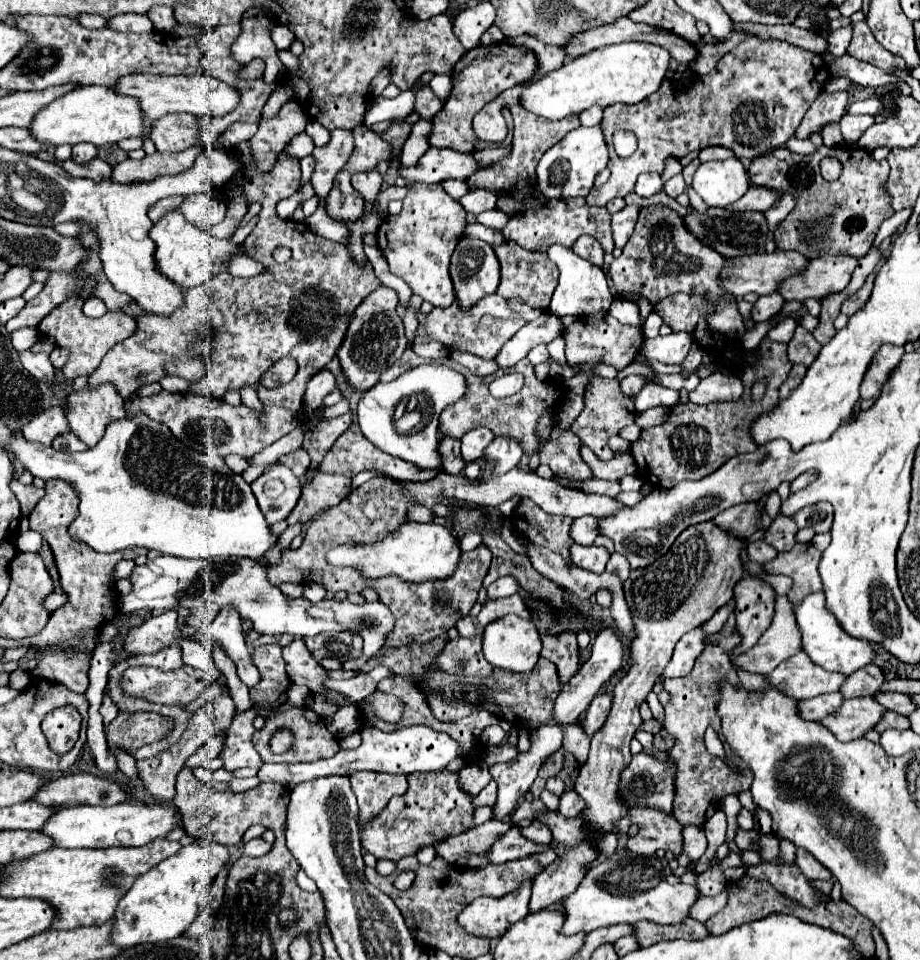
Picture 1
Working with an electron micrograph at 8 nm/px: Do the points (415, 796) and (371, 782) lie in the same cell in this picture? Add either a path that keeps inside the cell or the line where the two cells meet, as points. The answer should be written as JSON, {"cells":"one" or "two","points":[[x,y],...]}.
{"cells":"two","points":[[360,826],[366,826],[368,823],[373,822],[388,806],[392,797],[400,796],[407,791],[409,785],[407,776]]}

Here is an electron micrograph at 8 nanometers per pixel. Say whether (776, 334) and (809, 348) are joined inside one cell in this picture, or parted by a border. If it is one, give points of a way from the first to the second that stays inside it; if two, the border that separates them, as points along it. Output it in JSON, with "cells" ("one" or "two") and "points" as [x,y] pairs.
{"cells":"two","points":[[787,344],[792,340],[796,327],[799,324]]}

